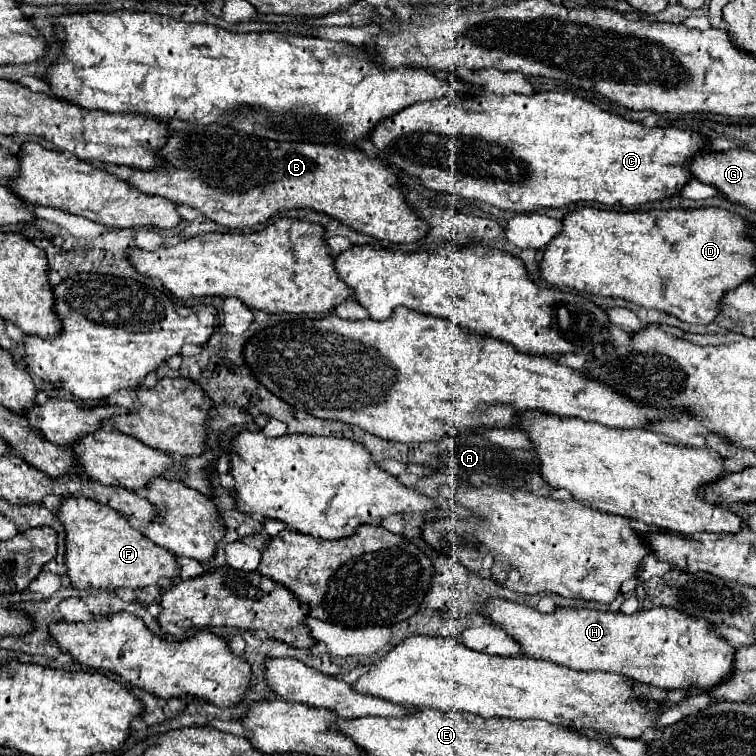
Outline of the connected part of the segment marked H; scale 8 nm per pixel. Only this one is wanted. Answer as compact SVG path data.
M492 597L488 603L482 605L482 615L486 615L492 623L500 625L506 633L512 633L512 637L516 637L516 641L520 641L520 649L524 649L524 655L526 657L534 657L534 659L546 659L550 663L556 663L556 665L562 665L562 667L572 667L576 671L606 671L606 673L618 673L618 675L624 675L628 679L634 679L638 683L646 683L646 685L654 685L654 687L660 687L660 689L690 689L690 687L698 687L698 689L710 689L714 687L716 683L720 683L724 677L730 675L732 671L732 657L734 657L734 647L728 645L724 639L716 637L714 633L710 633L710 625L700 619L700 617L690 617L686 613L680 613L676 609L670 609L670 607L654 607L654 609L640 609L632 615L626 615L622 611L592 611L592 609L574 609L574 607L560 607L556 609L554 613L540 613L538 609L532 609L528 605L518 605L514 601L508 601L508 599L500 599L500 597Z

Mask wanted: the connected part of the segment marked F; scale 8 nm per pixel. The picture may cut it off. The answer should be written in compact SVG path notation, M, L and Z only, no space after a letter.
M66 497L56 509L56 517L66 531L66 559L68 577L76 589L100 589L100 587L146 587L156 585L160 577L178 577L180 567L174 561L174 553L154 545L150 539L132 529L126 517L120 517L108 505L92 501L88 497Z

